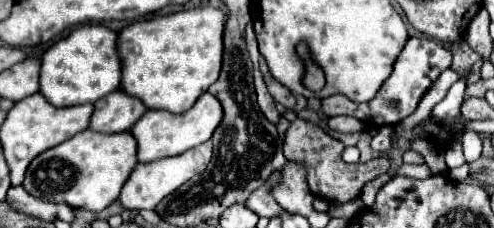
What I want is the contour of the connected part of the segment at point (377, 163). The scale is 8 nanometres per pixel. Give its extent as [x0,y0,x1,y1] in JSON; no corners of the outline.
[283,121,391,201]

